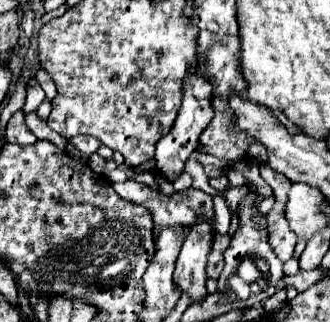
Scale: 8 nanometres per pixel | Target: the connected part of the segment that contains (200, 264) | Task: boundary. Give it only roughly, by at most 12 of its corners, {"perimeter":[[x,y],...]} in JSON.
{"perimeter":[[211,224],[191,226],[177,260],[175,286],[193,304],[207,296]]}

